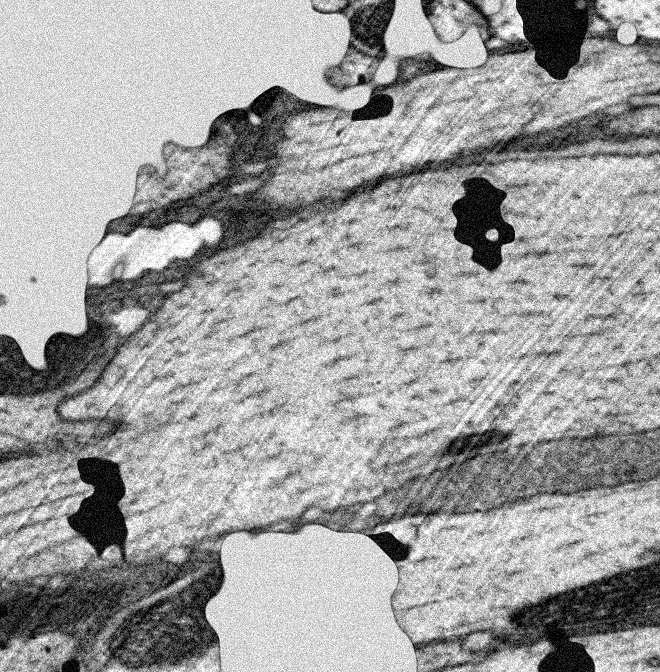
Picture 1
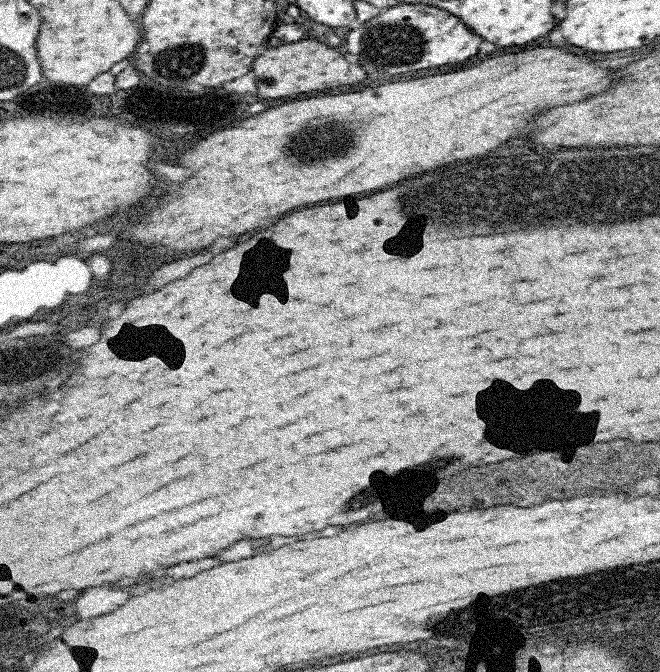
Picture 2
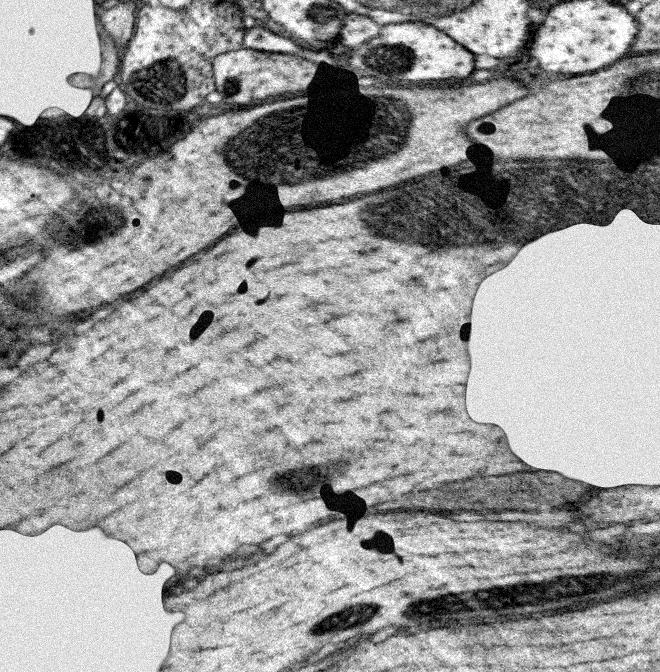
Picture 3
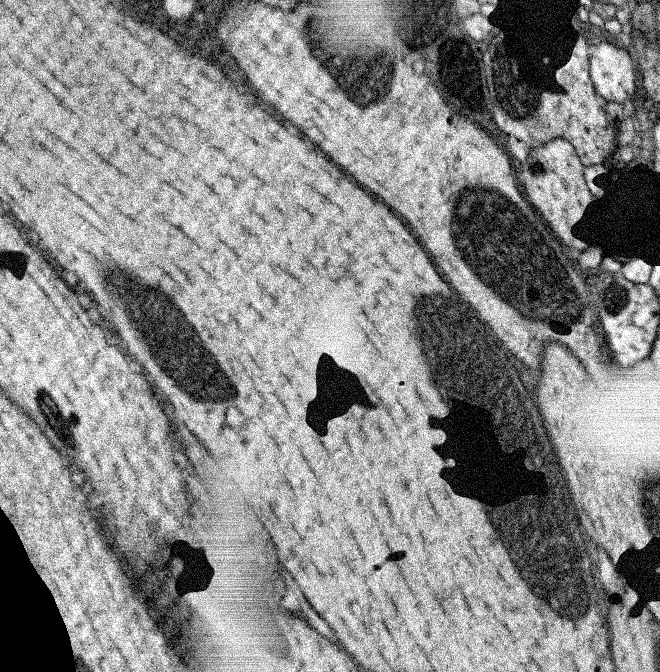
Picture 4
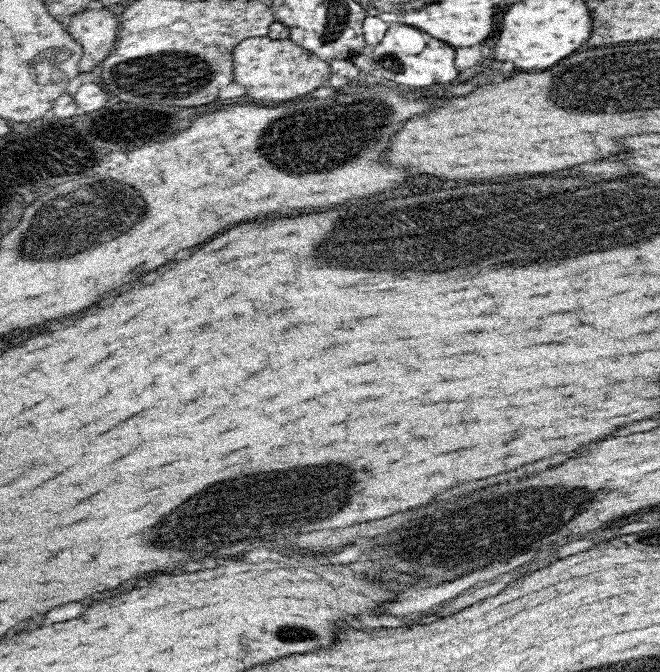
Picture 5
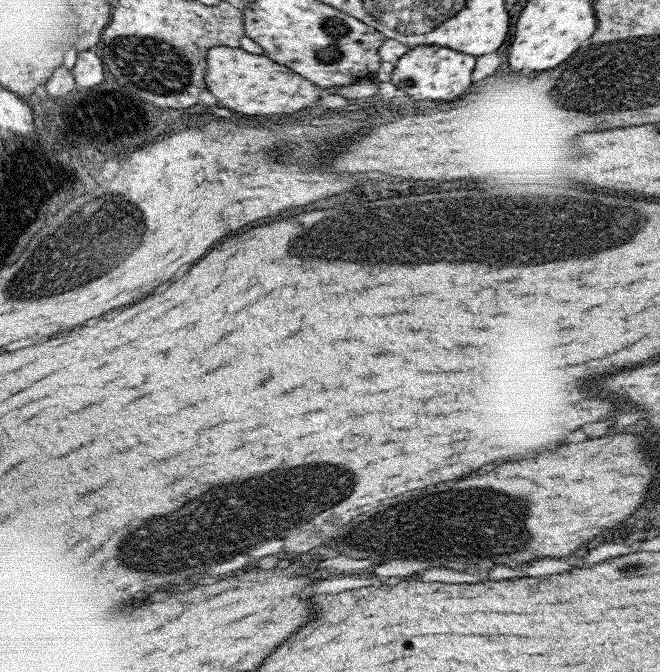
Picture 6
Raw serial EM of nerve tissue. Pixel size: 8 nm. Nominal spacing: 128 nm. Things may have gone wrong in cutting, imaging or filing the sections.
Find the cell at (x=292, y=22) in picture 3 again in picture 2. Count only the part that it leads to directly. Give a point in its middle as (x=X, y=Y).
(x=324, y=3)

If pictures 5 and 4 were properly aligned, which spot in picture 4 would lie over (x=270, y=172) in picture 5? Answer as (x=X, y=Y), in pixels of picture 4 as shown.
(x=448, y=215)

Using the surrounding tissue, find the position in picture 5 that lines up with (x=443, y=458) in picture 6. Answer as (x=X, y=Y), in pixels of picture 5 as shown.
(x=444, y=464)

